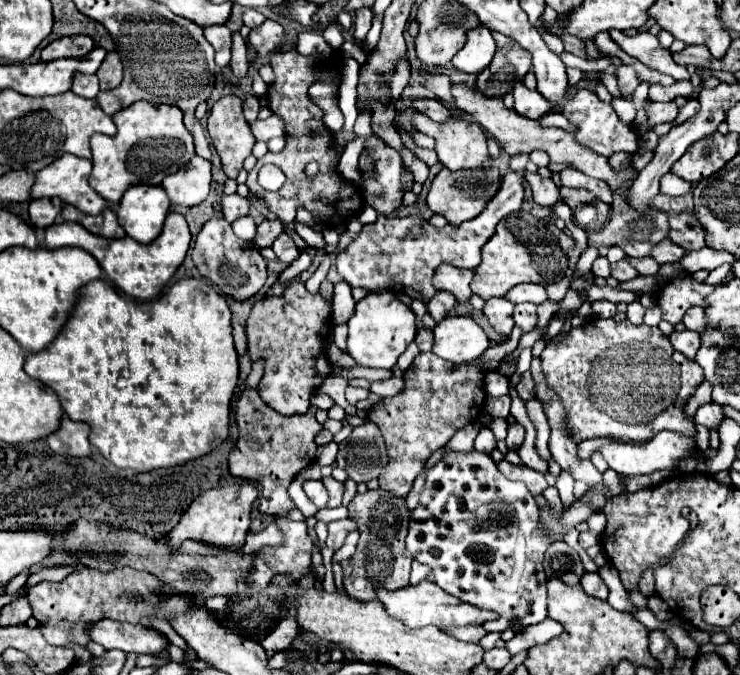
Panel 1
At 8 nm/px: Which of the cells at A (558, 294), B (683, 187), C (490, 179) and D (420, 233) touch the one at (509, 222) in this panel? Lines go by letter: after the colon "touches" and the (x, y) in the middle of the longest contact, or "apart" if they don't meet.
A: touches (554, 282)
B: apart
C: apart
D: touches (492, 234)

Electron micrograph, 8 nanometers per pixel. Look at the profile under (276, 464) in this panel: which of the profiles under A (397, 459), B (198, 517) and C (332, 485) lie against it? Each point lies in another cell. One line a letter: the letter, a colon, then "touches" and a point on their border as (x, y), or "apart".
A: apart
B: touches (257, 489)
C: apart

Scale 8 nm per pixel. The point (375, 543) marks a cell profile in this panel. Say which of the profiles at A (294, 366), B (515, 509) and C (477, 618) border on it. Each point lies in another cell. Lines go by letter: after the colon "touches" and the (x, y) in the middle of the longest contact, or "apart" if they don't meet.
A: apart
B: touches (406, 536)
C: touches (392, 590)

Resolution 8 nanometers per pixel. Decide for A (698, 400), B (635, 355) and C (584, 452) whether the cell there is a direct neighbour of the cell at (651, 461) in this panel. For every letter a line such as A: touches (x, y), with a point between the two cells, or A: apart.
A: apart
B: touches (654, 436)
C: touches (603, 444)

